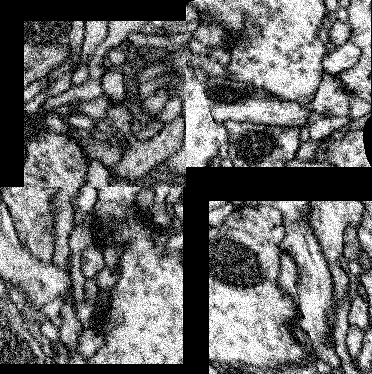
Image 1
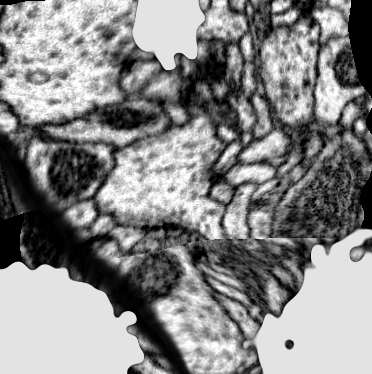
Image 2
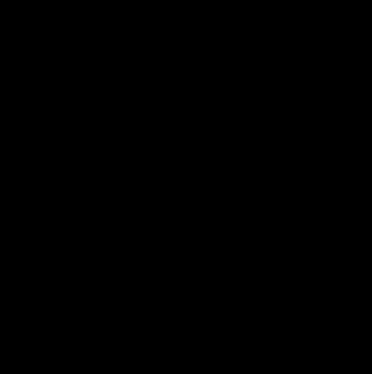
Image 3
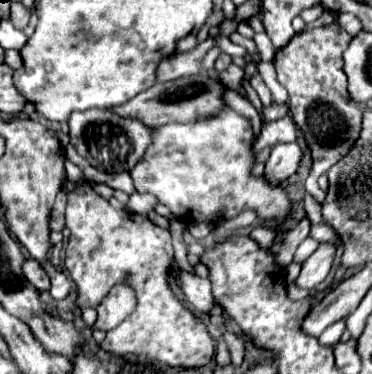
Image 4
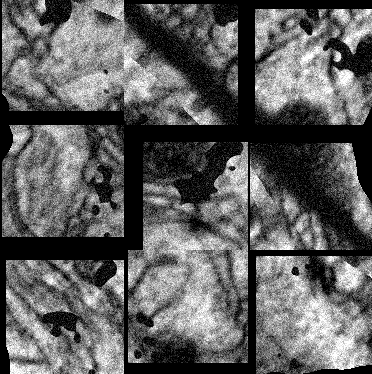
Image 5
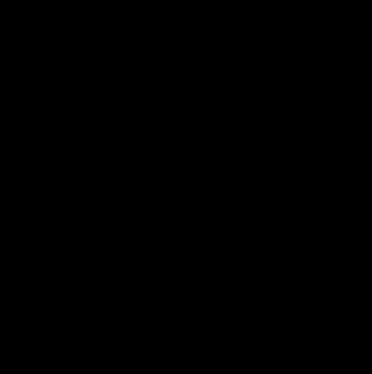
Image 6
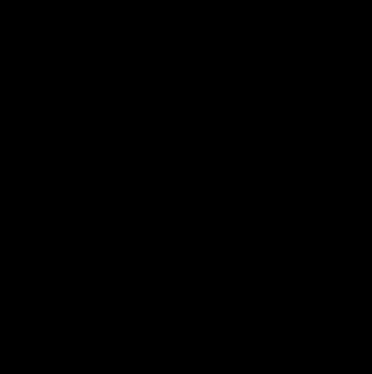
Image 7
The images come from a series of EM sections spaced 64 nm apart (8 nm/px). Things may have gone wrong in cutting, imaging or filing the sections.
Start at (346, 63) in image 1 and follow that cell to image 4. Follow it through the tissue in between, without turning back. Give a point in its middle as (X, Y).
(5, 32)

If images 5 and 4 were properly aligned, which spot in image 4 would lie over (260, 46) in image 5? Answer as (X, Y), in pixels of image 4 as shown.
(283, 30)

